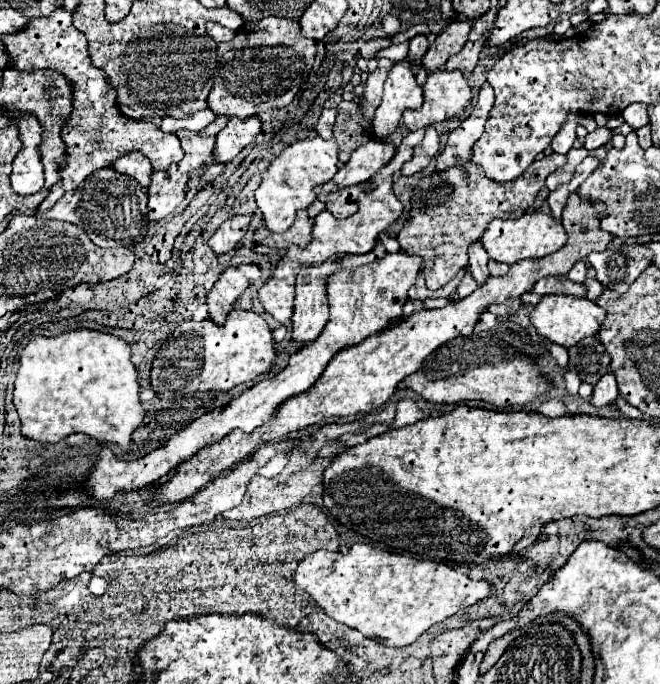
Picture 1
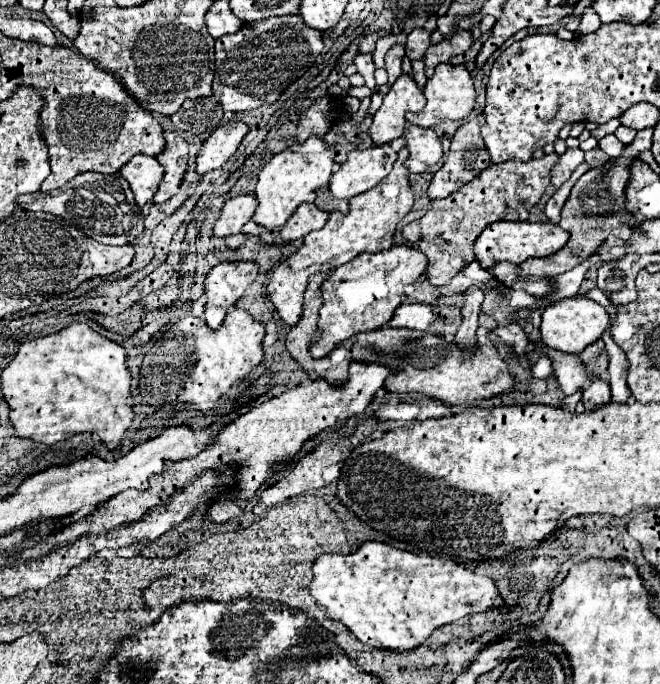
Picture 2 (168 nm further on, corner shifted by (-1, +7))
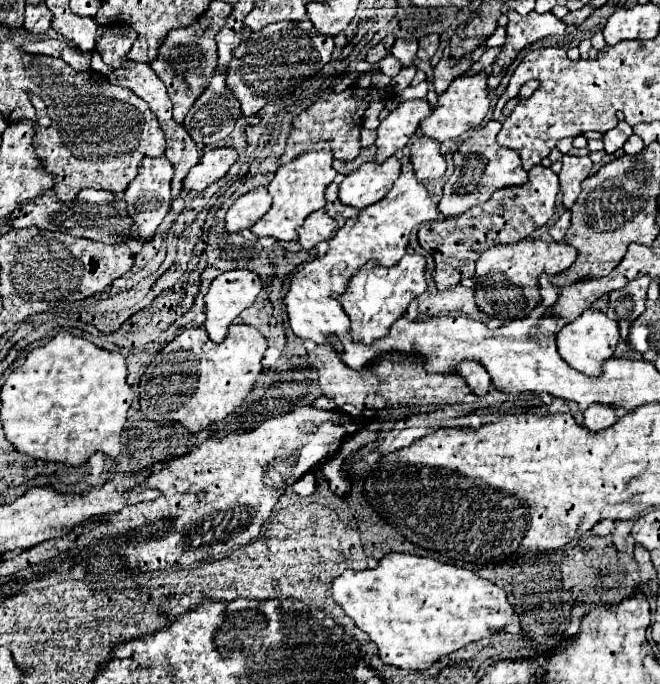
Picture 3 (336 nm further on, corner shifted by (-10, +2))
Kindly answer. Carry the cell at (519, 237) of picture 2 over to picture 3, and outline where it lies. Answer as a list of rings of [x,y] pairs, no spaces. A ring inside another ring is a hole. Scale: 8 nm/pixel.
[[[524,239],[514,245],[494,245],[486,249],[476,263],[476,305],[488,313],[490,317],[500,319],[518,319],[526,317],[536,303],[540,301],[538,291],[538,275],[548,273],[556,275],[564,269],[568,269],[576,261],[576,249],[568,243],[556,243],[556,241],[542,241],[542,239]],[[524,287],[526,291],[520,291]]]

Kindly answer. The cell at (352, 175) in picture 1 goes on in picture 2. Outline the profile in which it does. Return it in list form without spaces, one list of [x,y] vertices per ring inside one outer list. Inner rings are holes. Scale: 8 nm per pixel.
[[[387,144],[371,146],[367,150],[349,152],[347,162],[331,176],[329,190],[335,198],[353,198],[377,186],[393,168],[397,154]]]

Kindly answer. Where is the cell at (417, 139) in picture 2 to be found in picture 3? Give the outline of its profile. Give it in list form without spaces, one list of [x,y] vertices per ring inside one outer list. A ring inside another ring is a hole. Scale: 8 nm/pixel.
[[[426,135],[414,139],[410,147],[410,161],[414,165],[418,181],[438,179],[446,173],[446,161],[440,153],[440,145]]]

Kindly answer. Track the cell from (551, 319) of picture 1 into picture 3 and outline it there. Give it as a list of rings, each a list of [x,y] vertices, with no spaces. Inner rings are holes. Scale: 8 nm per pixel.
[[[586,309],[578,319],[566,323],[560,333],[556,335],[556,345],[558,345],[558,353],[560,357],[576,371],[584,373],[584,375],[600,375],[602,363],[606,359],[612,357],[616,343],[618,343],[620,331],[618,331],[618,323],[612,321],[610,317],[606,317],[604,311],[596,311],[596,309]]]

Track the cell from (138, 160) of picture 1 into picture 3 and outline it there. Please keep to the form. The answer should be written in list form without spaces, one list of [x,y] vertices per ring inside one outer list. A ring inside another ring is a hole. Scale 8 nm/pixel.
[[[166,157],[142,159],[136,179],[124,191],[124,199],[128,203],[128,211],[134,213],[132,217],[136,221],[136,229],[132,231],[134,239],[144,239],[144,241],[152,239],[156,227],[162,223],[166,213],[170,211],[170,203],[172,203],[172,199],[170,199],[170,181],[172,181],[172,177],[174,177],[174,169],[166,161]]]

